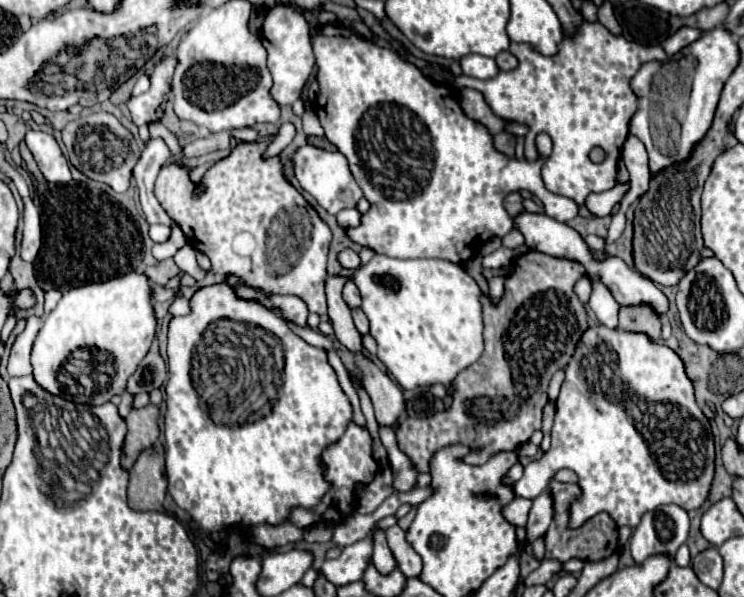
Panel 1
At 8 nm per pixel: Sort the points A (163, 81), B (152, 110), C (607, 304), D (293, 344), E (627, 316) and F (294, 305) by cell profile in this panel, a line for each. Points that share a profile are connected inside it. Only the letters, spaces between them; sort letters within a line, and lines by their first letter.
A B
C
D
E
F

